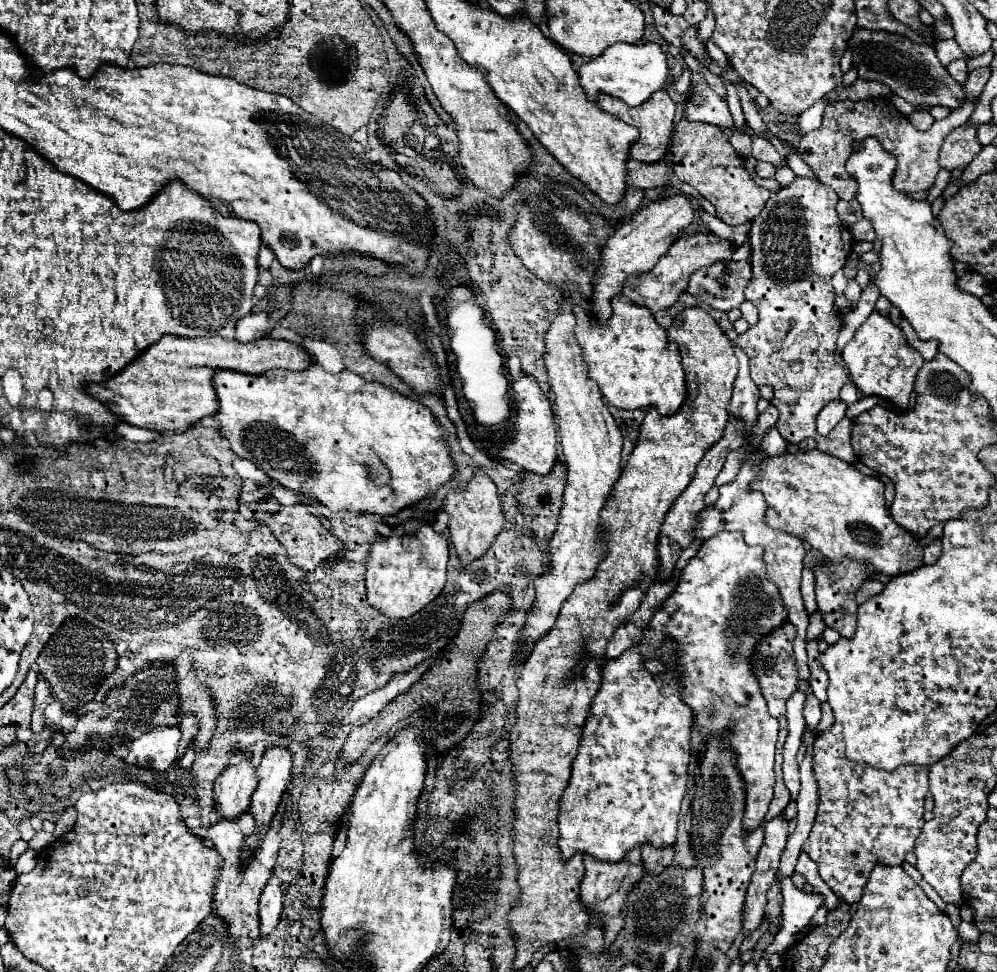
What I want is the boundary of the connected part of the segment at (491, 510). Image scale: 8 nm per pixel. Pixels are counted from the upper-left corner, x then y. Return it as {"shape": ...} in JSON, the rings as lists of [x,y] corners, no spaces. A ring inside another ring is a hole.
{"shape":[[[477,470],[473,480],[469,480],[469,484],[461,492],[453,492],[447,496],[445,512],[449,516],[451,542],[453,542],[455,552],[457,552],[463,566],[469,566],[471,562],[483,558],[483,554],[489,550],[495,536],[501,532],[501,528],[505,524],[505,516],[501,514],[501,502],[497,496],[497,488],[495,488],[493,480],[483,470]]]}

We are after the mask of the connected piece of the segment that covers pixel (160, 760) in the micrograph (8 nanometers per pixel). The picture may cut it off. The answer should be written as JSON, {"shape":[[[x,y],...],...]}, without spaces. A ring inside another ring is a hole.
{"shape":[[[159,726],[157,730],[149,730],[149,734],[133,740],[125,762],[147,770],[167,770],[177,760],[179,738],[181,732],[177,726]]]}

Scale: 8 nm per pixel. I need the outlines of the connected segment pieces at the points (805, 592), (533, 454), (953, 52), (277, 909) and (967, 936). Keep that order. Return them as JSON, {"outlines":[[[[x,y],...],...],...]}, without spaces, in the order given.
{"outlines":[[[[811,568],[803,570],[801,596],[803,596],[803,604],[805,604],[807,614],[813,614],[817,610],[817,604],[815,604],[815,578],[813,578],[813,570]]],[[[521,376],[519,380],[513,382],[513,396],[517,402],[517,418],[515,418],[515,428],[513,428],[513,442],[503,444],[499,450],[499,456],[521,466],[527,472],[535,474],[549,474],[555,466],[557,460],[557,430],[553,426],[553,412],[551,412],[551,402],[547,394],[539,388],[537,380],[531,376]]],[[[939,40],[939,42],[935,44],[935,54],[937,54],[939,62],[941,62],[945,68],[949,66],[949,62],[953,62],[953,60],[957,60],[957,58],[969,60],[969,58],[961,52],[961,48],[959,48],[959,44],[957,44],[955,40]]],[[[271,876],[269,886],[265,886],[261,900],[259,900],[259,918],[261,918],[261,936],[269,936],[279,920],[281,920],[281,910],[283,910],[283,892],[281,892],[281,882],[277,876]]],[[[961,922],[957,930],[959,930],[959,936],[963,938],[963,942],[977,942],[977,938],[981,934],[973,922]]]]}

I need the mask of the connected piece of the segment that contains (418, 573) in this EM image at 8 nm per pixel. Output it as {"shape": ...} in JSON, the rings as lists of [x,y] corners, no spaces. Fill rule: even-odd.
{"shape":[[[411,520],[403,526],[397,526],[395,530],[397,530],[397,534],[393,534],[391,538],[379,538],[371,546],[365,568],[367,568],[367,602],[369,602],[369,606],[379,610],[387,618],[399,620],[399,618],[409,618],[409,616],[417,614],[429,602],[433,602],[437,598],[437,594],[441,594],[441,590],[445,586],[445,566],[447,566],[449,550],[447,550],[447,540],[443,538],[443,534],[437,534],[429,522],[421,524],[421,522]],[[421,526],[423,526],[423,534],[413,534]]]}

